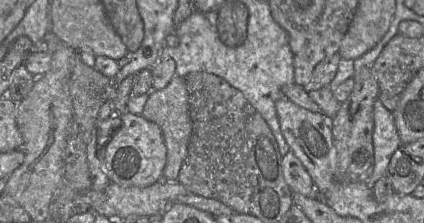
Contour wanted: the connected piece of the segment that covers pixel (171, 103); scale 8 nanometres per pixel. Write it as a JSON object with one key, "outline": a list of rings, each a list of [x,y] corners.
{"outline":[[[175,75],[165,88],[154,90],[149,95],[141,115],[145,119],[156,123],[162,130],[167,148],[167,162],[163,171],[163,180],[178,181],[179,172],[187,155],[192,133],[188,91],[184,78]]]}

